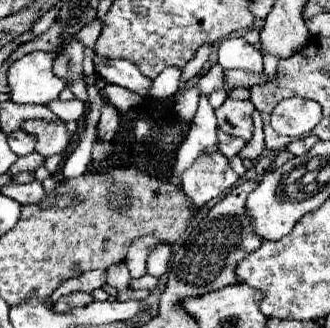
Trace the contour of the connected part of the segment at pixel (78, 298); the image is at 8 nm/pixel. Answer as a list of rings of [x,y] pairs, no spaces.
[[[71,293],[67,297],[61,297],[61,301],[67,305],[67,311],[71,311],[73,307],[87,307],[93,303],[93,297],[89,293]]]

